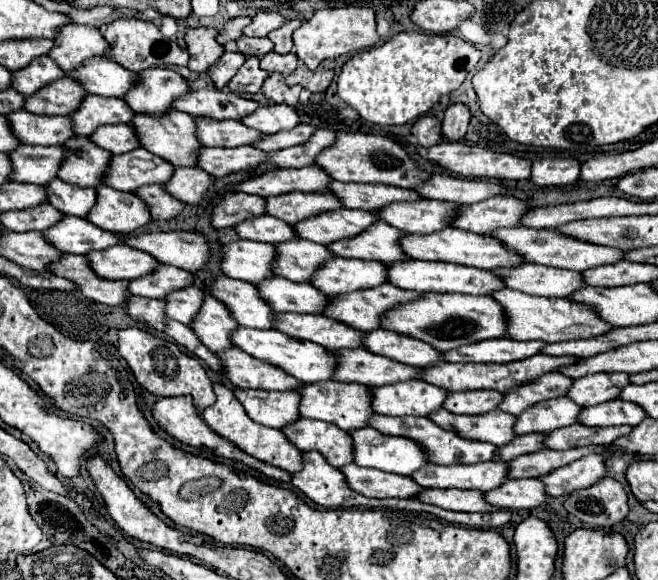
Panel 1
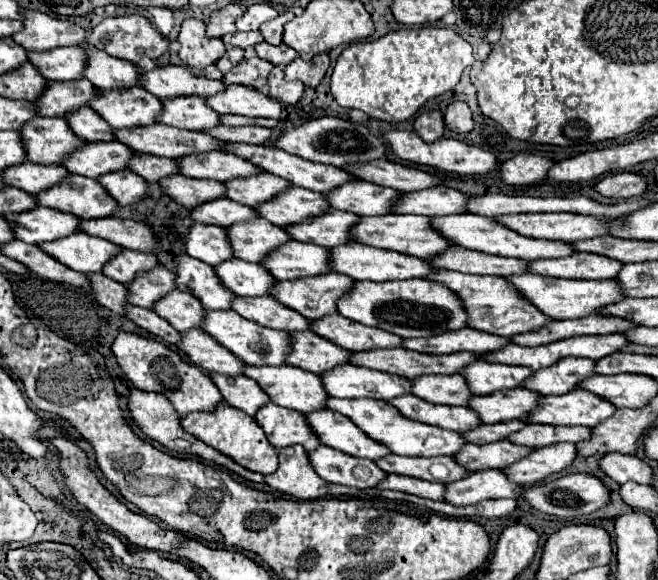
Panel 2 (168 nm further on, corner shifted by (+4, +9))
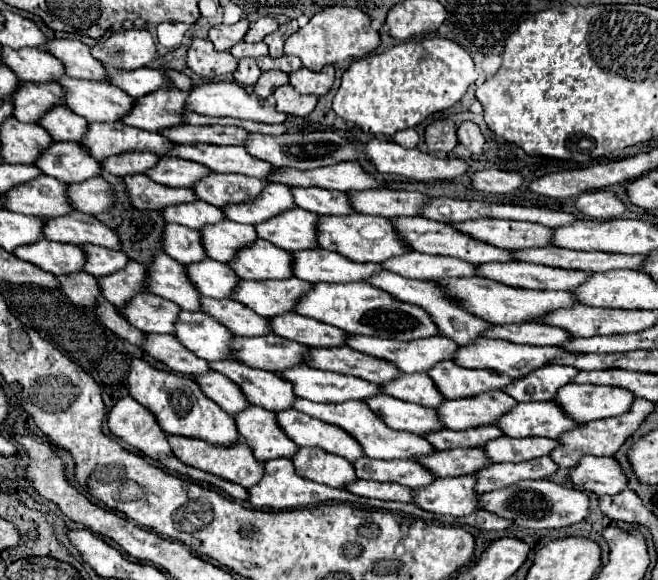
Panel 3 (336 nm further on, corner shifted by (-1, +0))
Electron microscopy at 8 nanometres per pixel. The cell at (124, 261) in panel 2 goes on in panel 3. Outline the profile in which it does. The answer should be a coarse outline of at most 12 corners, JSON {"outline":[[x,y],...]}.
{"outline":[[83,245],[85,271],[97,279],[127,267],[123,251]]}

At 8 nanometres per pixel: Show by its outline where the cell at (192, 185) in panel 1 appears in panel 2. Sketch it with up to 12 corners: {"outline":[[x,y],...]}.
{"outline":[[138,154],[126,168],[148,182],[178,174],[172,158]]}

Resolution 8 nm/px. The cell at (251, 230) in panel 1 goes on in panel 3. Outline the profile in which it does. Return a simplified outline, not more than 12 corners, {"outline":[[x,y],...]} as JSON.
{"outline":[[193,201],[163,211],[165,221],[203,229],[225,221],[211,203]]}

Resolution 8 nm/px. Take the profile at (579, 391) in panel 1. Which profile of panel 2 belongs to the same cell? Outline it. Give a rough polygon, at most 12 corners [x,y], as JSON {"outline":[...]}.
{"outline":[[560,358],[522,388],[542,396],[566,394],[590,374],[588,358]]}

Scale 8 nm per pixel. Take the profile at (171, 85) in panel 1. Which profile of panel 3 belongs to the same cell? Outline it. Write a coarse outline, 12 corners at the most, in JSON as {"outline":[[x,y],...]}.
{"outline":[[75,39],[45,47],[69,77],[109,83],[109,73],[89,47]]}

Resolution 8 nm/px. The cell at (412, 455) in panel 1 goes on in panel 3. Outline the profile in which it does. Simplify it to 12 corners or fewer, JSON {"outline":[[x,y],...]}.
{"outline":[[295,409],[277,421],[301,447],[319,447],[351,463],[365,457],[339,427]]}

